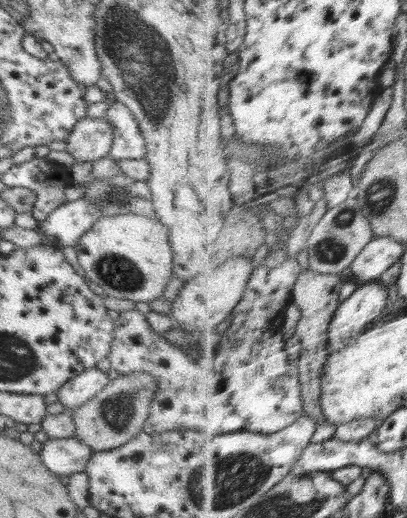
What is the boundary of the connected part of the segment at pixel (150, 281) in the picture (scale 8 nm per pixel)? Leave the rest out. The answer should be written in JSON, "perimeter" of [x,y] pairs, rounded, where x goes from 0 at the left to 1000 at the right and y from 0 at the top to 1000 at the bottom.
{"perimeter":[[[339,413],[248,417],[199,454],[182,479],[192,506],[221,546],[238,548],[258,568],[287,577],[369,587],[400,571],[410,544],[425,529],[425,486],[415,475],[415,452],[386,421],[361,421]]]}

